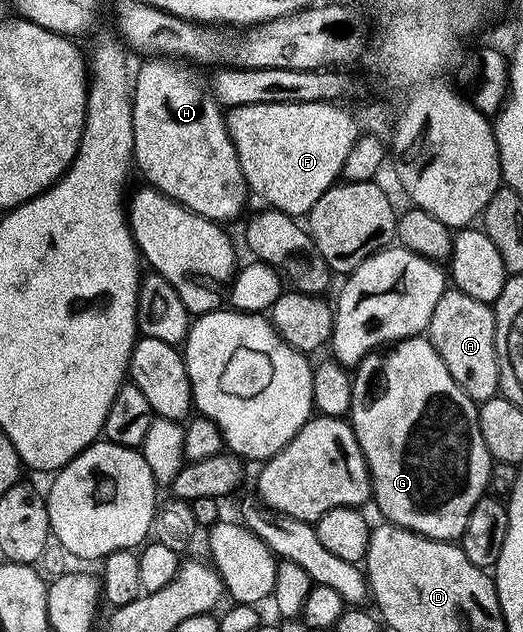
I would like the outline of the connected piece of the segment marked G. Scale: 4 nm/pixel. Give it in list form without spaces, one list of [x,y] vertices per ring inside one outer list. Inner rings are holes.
[[[427,335],[411,336],[405,340],[397,340],[395,344],[387,345],[365,356],[359,364],[355,365],[352,382],[352,406],[350,411],[350,423],[358,442],[362,446],[362,452],[368,462],[368,473],[372,475],[372,496],[374,504],[380,507],[380,512],[385,521],[397,524],[399,528],[405,528],[411,532],[417,532],[431,540],[459,541],[460,535],[466,530],[466,521],[470,519],[470,510],[488,492],[488,479],[494,463],[490,453],[486,450],[486,442],[482,442],[482,430],[478,430],[478,404],[464,393],[462,386],[450,378],[450,370],[446,370],[446,362],[434,350],[434,346],[428,341]]]

